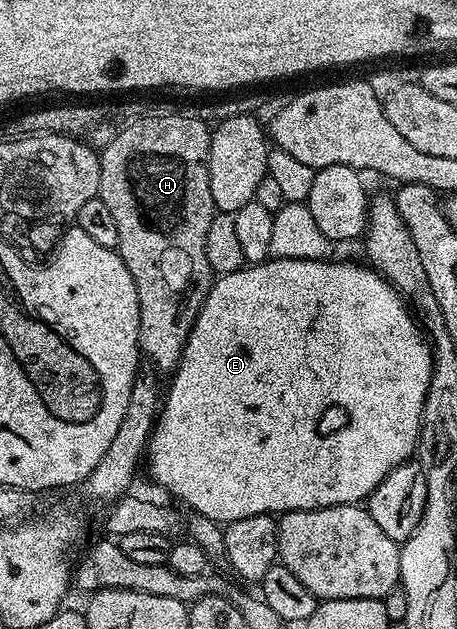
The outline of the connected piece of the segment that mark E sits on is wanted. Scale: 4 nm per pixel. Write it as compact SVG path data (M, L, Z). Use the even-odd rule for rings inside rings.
M268 258L261 263L245 265L239 271L234 271L228 275L218 276L212 282L211 291L205 297L201 305L199 315L195 319L193 329L187 338L187 344L183 350L183 355L179 358L179 364L176 365L173 374L170 376L171 388L166 388L165 394L161 399L161 406L157 412L157 418L153 424L151 438L147 441L147 450L145 452L146 466L151 466L151 475L172 495L175 499L180 499L185 506L194 514L204 515L213 520L214 523L226 525L233 521L241 521L245 517L254 515L271 515L272 513L282 513L284 511L312 511L322 507L340 507L342 503L359 505L366 500L367 496L385 481L385 477L394 469L400 467L402 463L408 462L416 454L417 444L419 441L419 429L423 421L423 406L427 400L427 390L429 390L429 381L431 380L431 364L433 362L433 352L421 330L410 306L408 300L400 295L378 271L370 266L362 267L359 263L331 263L327 259L272 259ZM330 407L340 407L347 414L347 424L340 431L335 431L332 435L322 435L319 432L319 418L326 413Z

